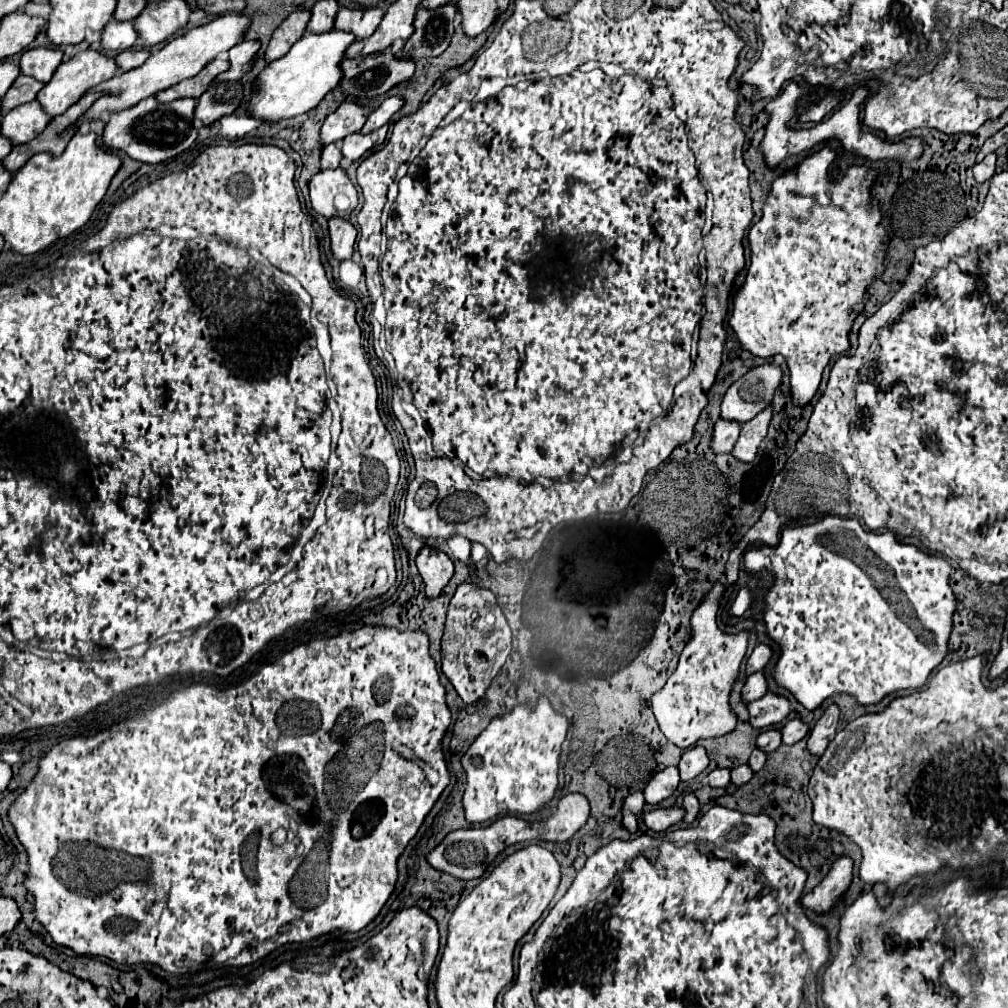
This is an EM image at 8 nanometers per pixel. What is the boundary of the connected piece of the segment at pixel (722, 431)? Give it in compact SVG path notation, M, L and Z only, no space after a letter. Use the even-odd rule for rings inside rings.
M719 420L713 428L713 436L711 436L711 450L715 454L725 454L731 452L737 438L739 438L739 424L737 422L729 422L729 420Z

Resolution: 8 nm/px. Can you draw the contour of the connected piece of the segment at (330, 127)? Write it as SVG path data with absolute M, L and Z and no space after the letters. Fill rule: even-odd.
M343 102L333 114L329 114L323 122L321 128L321 142L331 144L331 142L341 142L345 136L359 132L365 124L367 116L363 112L361 104L355 102Z

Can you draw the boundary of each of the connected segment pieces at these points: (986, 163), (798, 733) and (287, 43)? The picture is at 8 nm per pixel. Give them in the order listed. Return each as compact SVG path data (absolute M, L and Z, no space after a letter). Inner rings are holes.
M987 154L983 162L973 166L973 176L977 182L985 182L995 174L995 154Z
M799 718L789 720L789 722L781 728L781 742L787 744L787 746L791 746L791 744L799 742L799 740L807 734L807 730L809 730L809 728L807 728Z
M299 10L299 12L289 14L283 20L283 24L273 32L269 48L265 52L267 62L273 62L273 60L277 60L289 52L289 48L305 34L309 18L311 18L309 10Z

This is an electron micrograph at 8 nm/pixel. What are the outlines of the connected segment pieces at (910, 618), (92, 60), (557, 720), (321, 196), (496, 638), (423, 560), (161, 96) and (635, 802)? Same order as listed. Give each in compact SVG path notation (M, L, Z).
M827 516L823 520L817 520L815 524L785 528L781 532L781 540L779 540L777 546L751 546L743 556L743 570L749 572L749 574L769 570L773 574L773 584L769 586L769 592L763 596L765 632L773 642L777 642L777 646L781 650L781 654L777 658L777 664L771 670L771 676L777 682L777 686L789 690L793 694L793 698L809 712L817 710L833 694L849 694L861 706L869 706L869 704L879 704L885 696L889 696L893 692L921 688L927 682L931 670L935 666L939 666L943 662L943 658L947 656L947 652L949 652L947 642L949 642L949 636L951 636L951 630L953 630L953 612L955 612L955 604L957 604L955 594L949 586L949 578L951 578L953 568L941 556L931 556L931 554L925 554L923 550L919 550L913 544L899 542L893 532L879 532L877 534L877 532L861 528L857 518Z
M85 50L85 52L79 52L77 56L73 56L71 60L63 62L63 66L59 66L51 78L51 82L47 82L43 86L43 90L37 94L37 100L41 102L43 110L49 114L49 116L59 116L63 114L69 106L73 106L89 88L95 88L97 84L105 82L105 80L111 80L115 74L117 74L119 66L115 62L115 58L109 58L97 50Z
M543 696L535 704L535 710L521 704L515 706L505 716L493 718L491 724L477 736L467 754L463 754L461 764L467 772L467 788L463 794L465 818L471 824L481 824L487 820L495 820L501 814L531 814L543 808L557 790L557 770L559 770L559 752L561 744L567 736L567 718L557 714L551 708L551 702Z
M321 170L309 182L311 190L311 206L315 212L323 214L325 218L349 214L357 206L357 190L345 170Z
M461 584L449 604L445 634L441 640L441 670L455 686L465 706L475 706L489 688L491 680L497 676L511 652L511 630L497 606L495 596L475 584Z
M423 546L415 558L415 564L423 578L427 598L439 596L453 576L453 562L449 556L437 548Z
M213 60L195 78L187 78L183 82L179 82L179 84L163 90L155 98L159 102L163 102L163 104L165 102L173 102L177 98L187 98L187 96L199 98L209 88L209 84L215 80L215 76L221 74L221 72L225 72L227 68L229 68L229 62L227 60Z
M633 792L625 798L625 804L623 804L623 826L629 830L629 832L637 832L637 816L641 814L645 806L645 800L643 800L643 792Z

